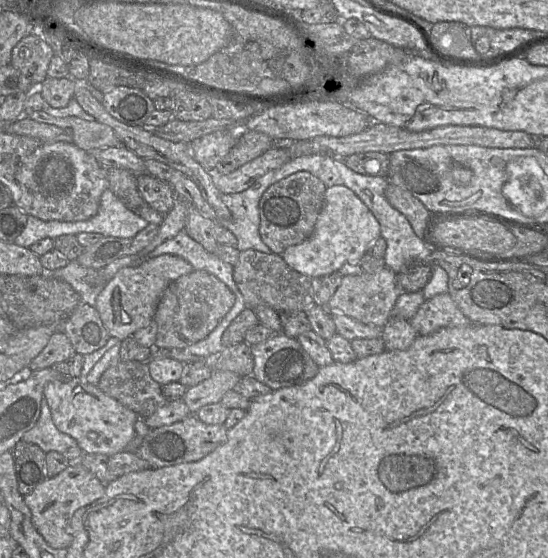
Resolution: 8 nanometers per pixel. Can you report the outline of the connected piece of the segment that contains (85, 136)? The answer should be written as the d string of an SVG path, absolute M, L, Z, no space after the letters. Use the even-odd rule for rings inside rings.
M43 110L23 116L60 128L71 128L73 131L73 144L85 151L123 145L111 127L96 120L88 121L75 116L54 117Z

